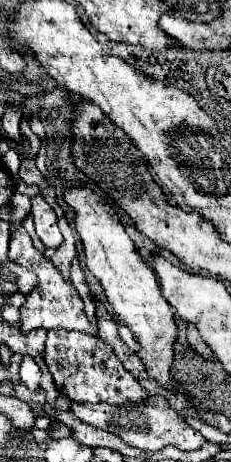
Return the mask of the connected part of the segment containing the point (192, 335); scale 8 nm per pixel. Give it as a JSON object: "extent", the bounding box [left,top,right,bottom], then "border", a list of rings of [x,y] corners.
{"extent":[187,322,213,358],"border":[[[187,322],[187,342],[189,342],[189,346],[191,346],[199,356],[203,356],[203,358],[213,358],[211,348],[201,340],[197,328],[195,328],[193,324],[189,324],[189,322]]]}

